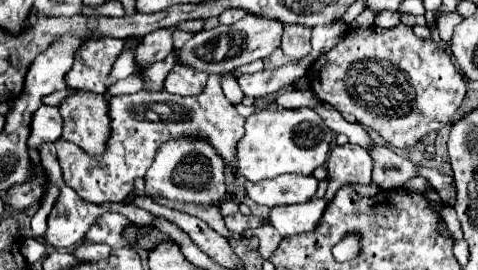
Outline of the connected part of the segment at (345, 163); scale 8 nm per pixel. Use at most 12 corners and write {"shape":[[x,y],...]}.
{"shape":[[351,142],[333,146],[327,202],[343,184],[371,184],[373,160]]}

